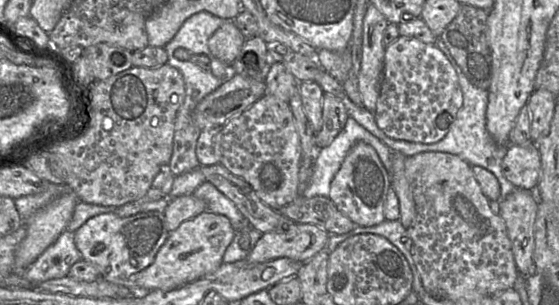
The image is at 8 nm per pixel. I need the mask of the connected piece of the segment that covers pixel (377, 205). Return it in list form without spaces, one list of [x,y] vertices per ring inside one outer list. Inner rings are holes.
[[[357,142],[348,151],[340,169],[334,176],[329,198],[339,211],[356,226],[375,226],[385,220],[384,204],[390,188],[389,175],[376,150],[365,142]]]

